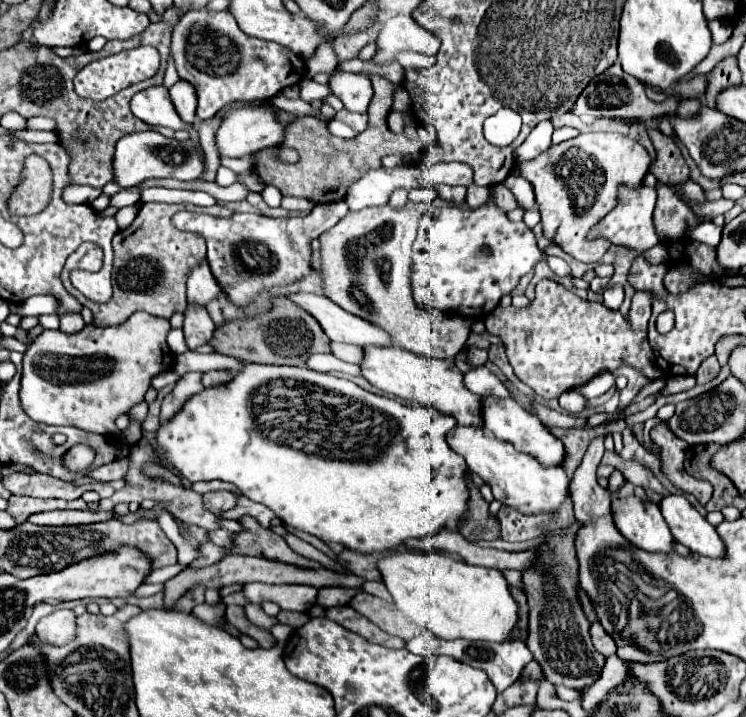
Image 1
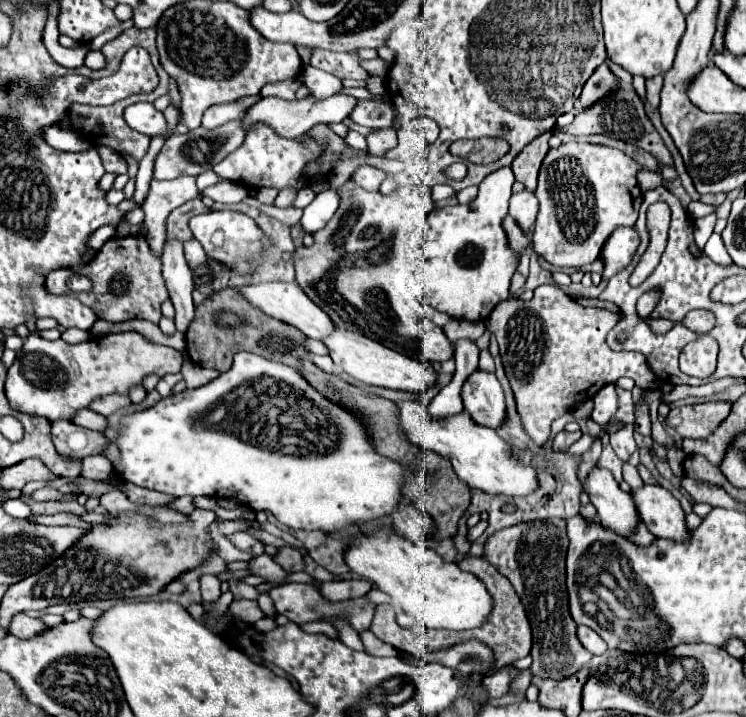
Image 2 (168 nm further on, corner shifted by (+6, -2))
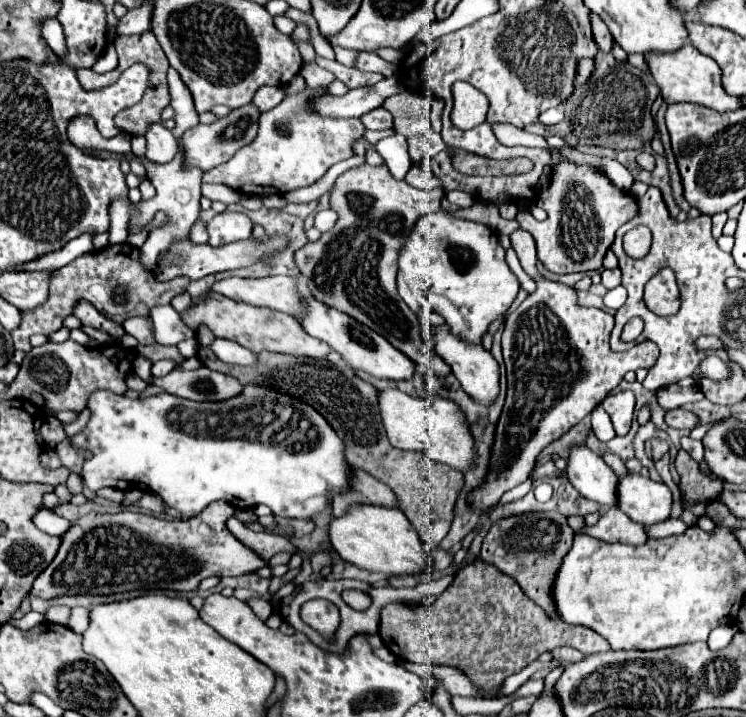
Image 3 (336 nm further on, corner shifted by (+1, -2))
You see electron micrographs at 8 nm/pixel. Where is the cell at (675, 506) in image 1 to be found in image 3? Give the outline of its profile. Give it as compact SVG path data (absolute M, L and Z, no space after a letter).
M633 472L619 476L617 498L617 508L643 526L663 522L671 514L669 488L663 482L643 478Z

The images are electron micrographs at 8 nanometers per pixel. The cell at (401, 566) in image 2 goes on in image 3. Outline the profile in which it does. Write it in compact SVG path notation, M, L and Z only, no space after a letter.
M351 506L343 516L335 518L329 526L329 540L333 550L357 568L371 572L385 572L395 576L419 574L427 566L423 542L413 530L413 524L399 508L381 506Z

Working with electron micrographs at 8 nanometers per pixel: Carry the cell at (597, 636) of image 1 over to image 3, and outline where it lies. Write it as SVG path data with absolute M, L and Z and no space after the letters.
M475 560L471 566L455 574L453 584L431 606L415 604L413 608L403 602L383 606L379 636L383 644L397 658L407 662L419 662L419 664L453 664L469 676L473 686L485 690L487 694L499 692L507 676L523 670L527 664L537 660L543 652L555 650L559 646L571 646L583 652L585 656L609 650L609 642L605 642L597 632L585 626L569 626L557 618L549 618L545 610L541 610L533 600L529 600L523 594L523 590L513 578L509 578L507 574L499 572L495 566L485 564L481 560Z

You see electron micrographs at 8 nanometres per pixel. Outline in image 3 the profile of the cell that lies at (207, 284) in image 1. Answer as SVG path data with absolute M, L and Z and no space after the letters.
M197 220L193 226L191 226L191 232L189 232L191 240L195 244L205 244L207 242L207 228L205 228L205 222L203 220Z

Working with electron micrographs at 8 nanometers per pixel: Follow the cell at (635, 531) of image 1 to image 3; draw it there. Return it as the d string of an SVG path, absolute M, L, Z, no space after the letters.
M585 444L571 446L565 474L585 498L603 506L617 506L617 474Z

